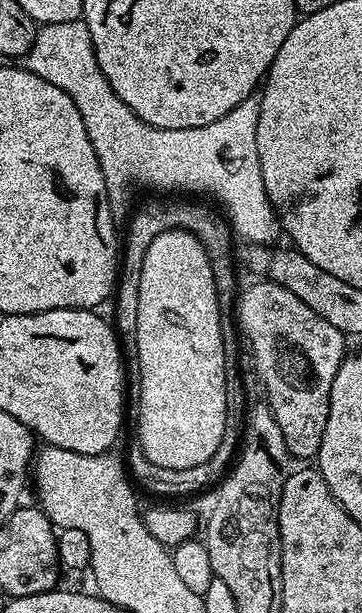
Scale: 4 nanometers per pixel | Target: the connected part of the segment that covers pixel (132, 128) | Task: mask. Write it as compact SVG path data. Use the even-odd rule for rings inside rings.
M83 18L39 26L34 44L24 56L24 66L36 73L36 77L44 77L44 81L56 85L56 89L64 89L76 103L84 119L84 129L88 129L88 141L92 141L92 149L96 149L104 173L111 211L121 213L129 205L134 191L189 193L217 204L233 234L237 238L239 235L243 244L277 244L280 220L268 201L256 149L256 121L260 121L257 98L240 101L236 109L207 127L160 129L148 125L148 121L136 117L136 113L116 97L112 85L108 85L108 77L104 77L96 61L92 33L88 33Z

